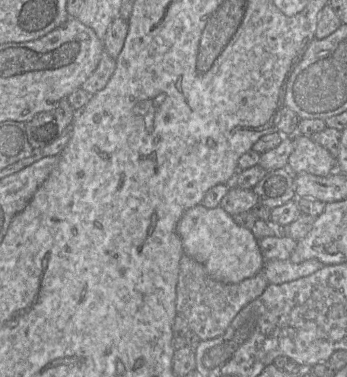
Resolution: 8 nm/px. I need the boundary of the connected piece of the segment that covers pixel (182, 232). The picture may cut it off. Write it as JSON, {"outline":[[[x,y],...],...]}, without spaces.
{"outline":[[[198,204],[184,212],[177,227],[183,252],[203,264],[207,274],[217,281],[236,284],[254,277],[260,272],[265,260],[258,240],[250,229],[239,226],[222,207],[206,208]]]}

